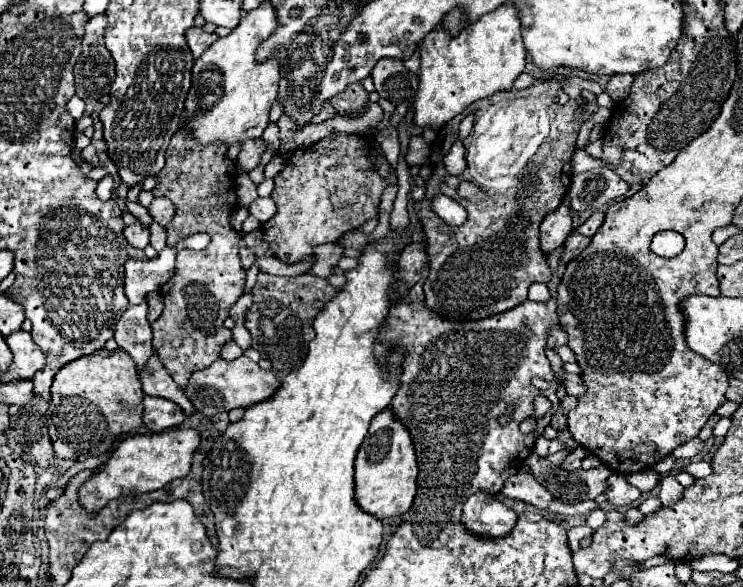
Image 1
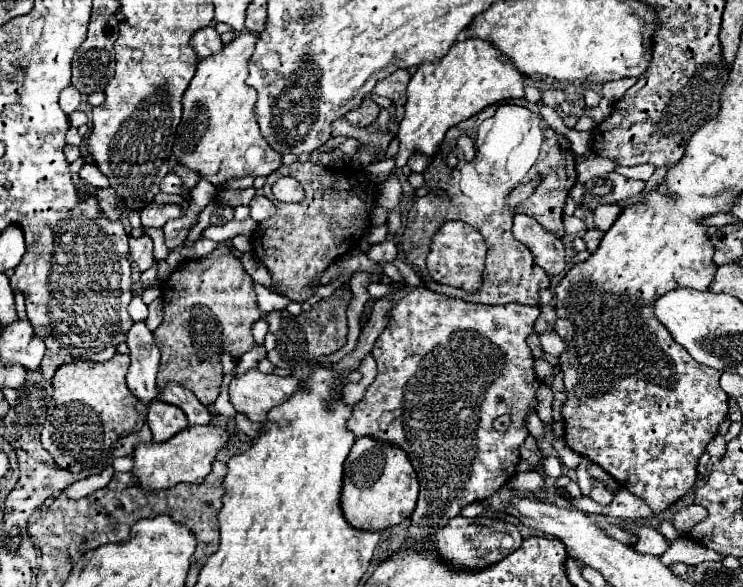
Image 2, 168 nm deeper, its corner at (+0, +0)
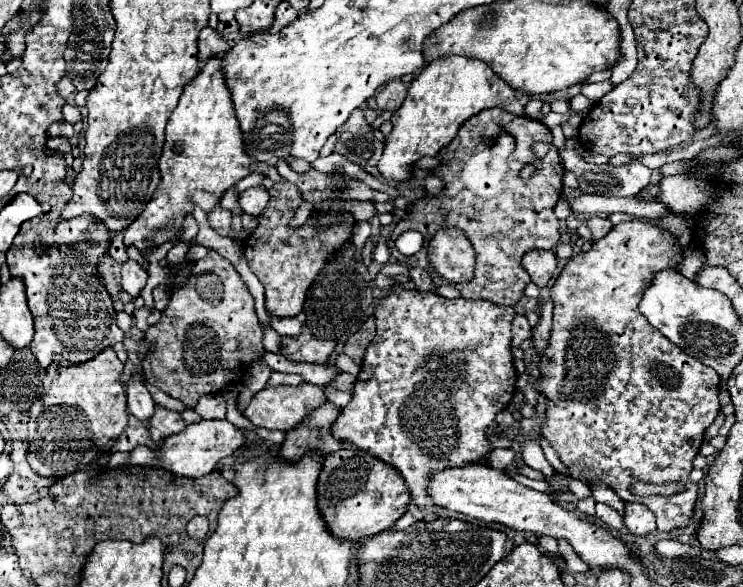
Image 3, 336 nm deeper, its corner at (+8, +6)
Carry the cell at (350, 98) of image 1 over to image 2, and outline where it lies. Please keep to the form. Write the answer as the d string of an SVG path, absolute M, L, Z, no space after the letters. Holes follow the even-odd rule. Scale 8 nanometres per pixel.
M364 98L358 108L350 110L350 112L346 114L346 120L348 120L352 126L364 128L364 126L372 124L372 122L376 120L376 116L378 116L378 104L376 104L372 98Z

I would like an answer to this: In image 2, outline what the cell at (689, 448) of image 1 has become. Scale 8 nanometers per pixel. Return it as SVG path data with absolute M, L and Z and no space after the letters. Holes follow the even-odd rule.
M718 434L718 436L714 436L714 438L708 442L706 452L708 452L710 456L722 456L722 454L724 454L724 446L726 446L726 442L724 442L724 438Z

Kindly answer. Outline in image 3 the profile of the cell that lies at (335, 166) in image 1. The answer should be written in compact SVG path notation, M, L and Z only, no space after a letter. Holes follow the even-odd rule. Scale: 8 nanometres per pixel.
M286 180L274 184L274 188L270 190L270 202L266 210L258 216L258 228L244 244L248 266L266 290L266 310L270 316L276 318L292 318L300 314L308 286L312 284L320 268L344 246L344 240L348 240L348 228L316 232L316 228L312 228L312 216L302 228L292 230L288 222L302 202L304 200L296 186L288 186Z

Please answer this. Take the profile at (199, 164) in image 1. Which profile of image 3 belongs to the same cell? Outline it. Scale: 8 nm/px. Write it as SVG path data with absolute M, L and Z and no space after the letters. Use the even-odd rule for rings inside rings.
M210 250L204 260L198 260L192 266L188 282L172 292L172 300L162 312L160 322L148 328L144 336L156 342L156 350L150 352L148 358L142 362L142 370L148 382L170 394L172 398L182 400L188 408L194 408L200 396L218 394L224 390L224 386L238 382L242 370L260 360L260 356L264 354L264 334L254 312L254 298L250 296L234 266L214 250Z

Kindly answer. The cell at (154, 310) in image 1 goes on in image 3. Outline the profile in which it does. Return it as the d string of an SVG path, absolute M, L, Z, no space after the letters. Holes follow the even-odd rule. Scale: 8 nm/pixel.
M140 308L140 310L134 310L134 324L140 332L146 332L152 324L156 324L160 320L160 314L156 310L150 310L150 308Z

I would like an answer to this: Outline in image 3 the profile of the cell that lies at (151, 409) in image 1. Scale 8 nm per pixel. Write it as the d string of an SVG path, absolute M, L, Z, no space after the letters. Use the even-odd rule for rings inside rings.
M156 406L156 412L152 416L152 428L150 428L150 436L154 442L162 444L168 436L182 432L184 428L186 428L186 422L182 420L182 416L178 412Z

